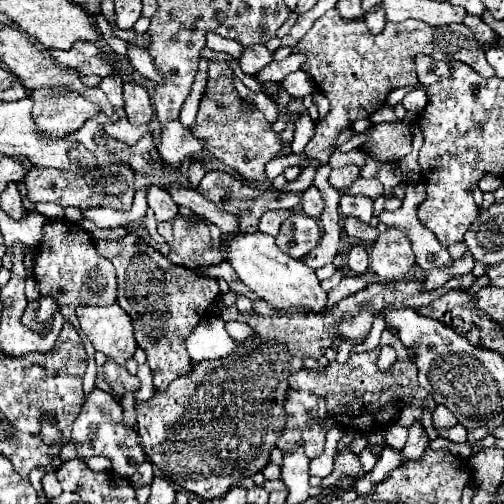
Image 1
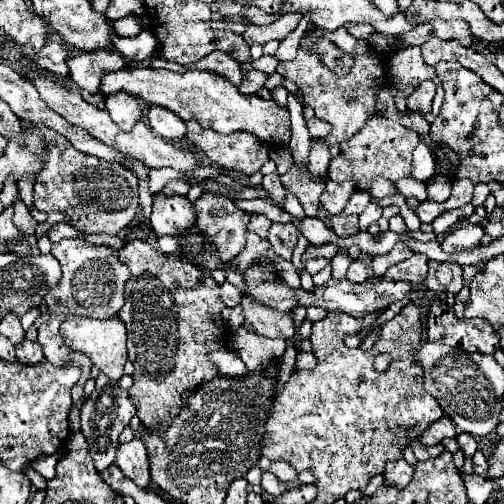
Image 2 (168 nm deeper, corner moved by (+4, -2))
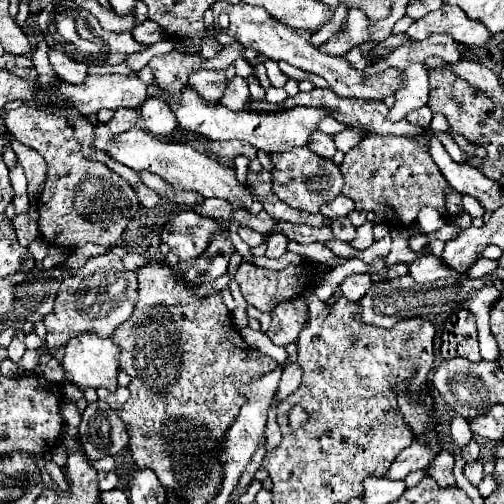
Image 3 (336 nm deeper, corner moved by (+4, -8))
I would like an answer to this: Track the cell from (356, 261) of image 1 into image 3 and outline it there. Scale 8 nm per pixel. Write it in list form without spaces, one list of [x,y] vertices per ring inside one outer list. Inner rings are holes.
[[[352,274],[340,284],[342,296],[350,302],[362,300],[364,294],[368,292],[368,288],[370,288],[370,276],[366,276],[366,274]]]

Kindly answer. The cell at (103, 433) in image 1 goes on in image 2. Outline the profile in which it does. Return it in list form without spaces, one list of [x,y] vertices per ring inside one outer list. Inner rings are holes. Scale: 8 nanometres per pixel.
[[[134,438],[132,442],[120,444],[116,450],[114,466],[118,466],[124,476],[134,480],[140,488],[148,488],[150,472],[148,472],[148,454],[142,440]]]

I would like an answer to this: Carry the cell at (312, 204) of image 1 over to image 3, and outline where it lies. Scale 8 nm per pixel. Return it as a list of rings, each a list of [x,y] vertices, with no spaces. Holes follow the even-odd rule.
[[[294,148],[292,152],[270,154],[270,162],[272,162],[272,172],[270,172],[272,192],[292,208],[318,212],[322,204],[326,204],[328,200],[334,200],[342,192],[344,178],[338,164],[334,164],[334,160],[330,158],[316,156],[310,148]]]

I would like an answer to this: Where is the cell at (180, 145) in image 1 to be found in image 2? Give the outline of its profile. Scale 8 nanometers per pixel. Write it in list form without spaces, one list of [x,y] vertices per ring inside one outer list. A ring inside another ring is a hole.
[[[152,106],[148,110],[150,126],[156,134],[160,134],[164,140],[182,140],[186,138],[186,124],[182,118],[176,118],[170,110],[164,110],[162,106]]]

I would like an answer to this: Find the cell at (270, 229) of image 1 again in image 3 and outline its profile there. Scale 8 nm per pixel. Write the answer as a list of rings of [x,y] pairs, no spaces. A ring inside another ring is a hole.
[[[238,228],[238,234],[240,234],[240,238],[242,238],[250,248],[256,248],[256,246],[262,244],[262,234],[258,234],[258,232],[250,230],[250,228]]]

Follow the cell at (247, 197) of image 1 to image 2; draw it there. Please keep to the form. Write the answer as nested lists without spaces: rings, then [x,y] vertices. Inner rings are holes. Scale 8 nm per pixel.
[[[204,192],[196,202],[196,230],[218,246],[218,254],[224,262],[234,260],[246,246],[246,226],[250,212],[236,206],[232,198]]]

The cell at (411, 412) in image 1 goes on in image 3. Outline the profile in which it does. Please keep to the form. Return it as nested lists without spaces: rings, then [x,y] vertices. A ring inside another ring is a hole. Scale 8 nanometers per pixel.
[[[442,450],[434,458],[434,462],[426,468],[426,474],[430,474],[440,484],[440,488],[448,488],[448,486],[456,486],[452,470],[454,470],[454,454],[448,450]]]

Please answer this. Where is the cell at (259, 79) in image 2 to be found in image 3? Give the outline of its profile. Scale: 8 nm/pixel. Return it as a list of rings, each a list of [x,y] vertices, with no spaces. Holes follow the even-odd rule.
[[[232,78],[228,82],[228,88],[226,88],[226,92],[224,92],[220,102],[226,108],[232,108],[234,112],[238,112],[238,110],[248,106],[248,96],[250,96],[248,94],[248,82],[244,78]]]

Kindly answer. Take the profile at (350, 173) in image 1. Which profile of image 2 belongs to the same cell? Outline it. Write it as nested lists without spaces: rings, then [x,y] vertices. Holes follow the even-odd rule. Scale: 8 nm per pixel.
[[[326,182],[326,188],[322,192],[322,206],[330,212],[330,214],[340,214],[348,202],[348,198],[354,194],[354,186],[352,182]]]

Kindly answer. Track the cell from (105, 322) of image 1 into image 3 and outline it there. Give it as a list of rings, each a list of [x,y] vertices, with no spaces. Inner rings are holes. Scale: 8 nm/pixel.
[[[82,334],[66,344],[62,366],[66,378],[78,388],[106,388],[114,392],[118,388],[118,354],[120,350],[110,338]]]

